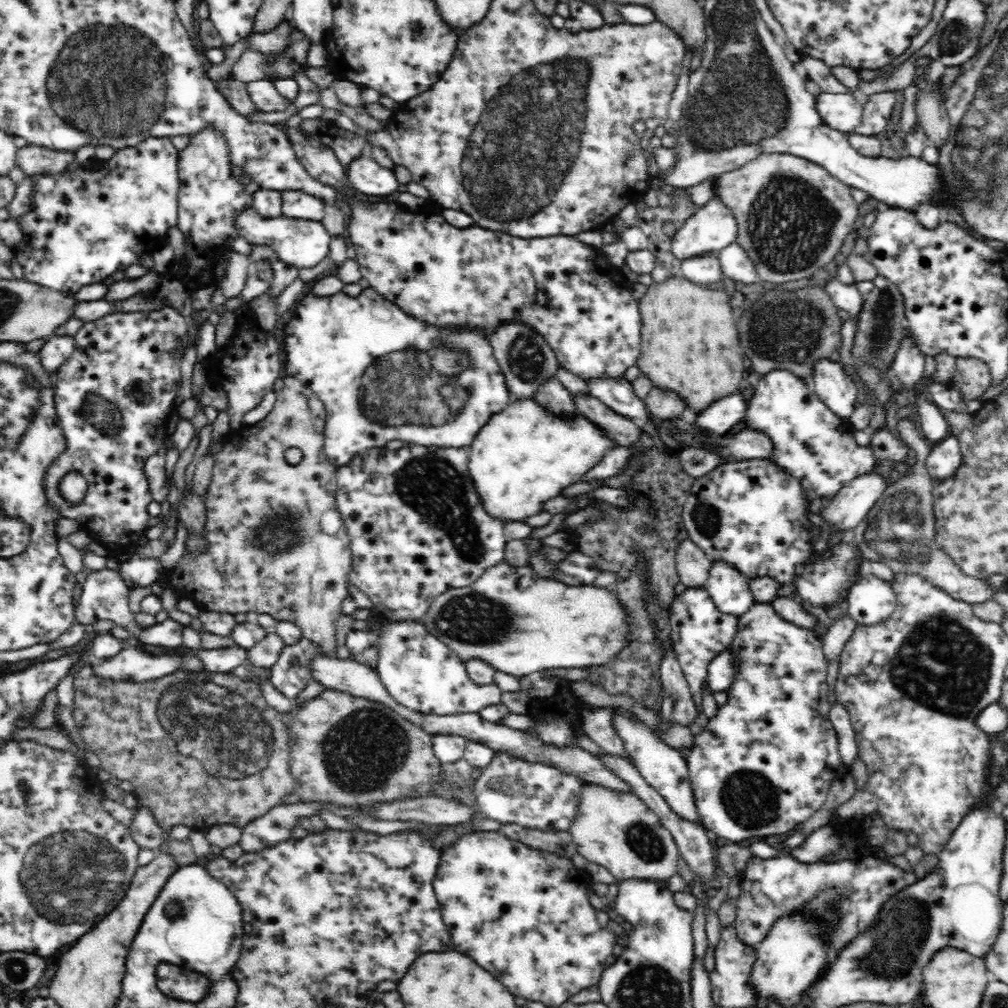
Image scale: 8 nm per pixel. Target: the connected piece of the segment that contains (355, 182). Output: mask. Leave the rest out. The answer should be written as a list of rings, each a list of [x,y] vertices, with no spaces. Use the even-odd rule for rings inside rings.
[[[366,155],[353,160],[347,168],[347,178],[354,192],[359,195],[388,196],[398,190],[400,185],[394,170],[382,167]]]

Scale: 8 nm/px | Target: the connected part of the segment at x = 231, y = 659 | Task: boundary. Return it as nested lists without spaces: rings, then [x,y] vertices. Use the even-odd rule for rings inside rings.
[[[235,644],[230,647],[202,649],[197,657],[204,663],[206,671],[231,673],[248,658],[248,654],[246,648]]]

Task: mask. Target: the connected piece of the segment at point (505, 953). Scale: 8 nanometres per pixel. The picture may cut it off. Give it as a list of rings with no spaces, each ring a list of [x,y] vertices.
[[[476,831],[462,835],[453,845],[442,850],[433,882],[443,922],[446,924],[446,928],[452,932],[454,950],[458,950],[462,954],[470,954],[470,958],[474,958],[482,968],[486,968],[490,974],[494,974],[498,978],[498,982],[502,982],[515,997],[523,996],[528,1000],[534,1000],[534,1002],[542,1002],[546,1007],[562,1006],[564,1002],[568,1002],[574,994],[578,994],[584,988],[598,985],[601,975],[608,968],[606,958],[612,955],[613,946],[619,937],[610,931],[609,924],[612,917],[589,904],[586,887],[577,879],[578,872],[579,870],[573,865],[572,860],[558,857],[556,853],[548,853],[546,850],[526,846],[526,843],[512,840],[502,832]]]

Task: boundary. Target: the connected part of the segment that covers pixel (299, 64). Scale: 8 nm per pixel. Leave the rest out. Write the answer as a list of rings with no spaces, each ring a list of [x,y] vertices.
[[[290,22],[290,27],[292,27],[292,30],[290,30],[290,42],[288,42],[288,46],[284,48],[284,54],[275,54],[275,52],[266,52],[266,54],[264,54],[266,61],[268,61],[268,76],[265,80],[269,82],[295,80],[295,73],[300,72],[306,74],[308,69],[312,67],[307,63],[308,52],[312,45],[311,38],[308,38],[304,32],[293,26],[292,22]]]

